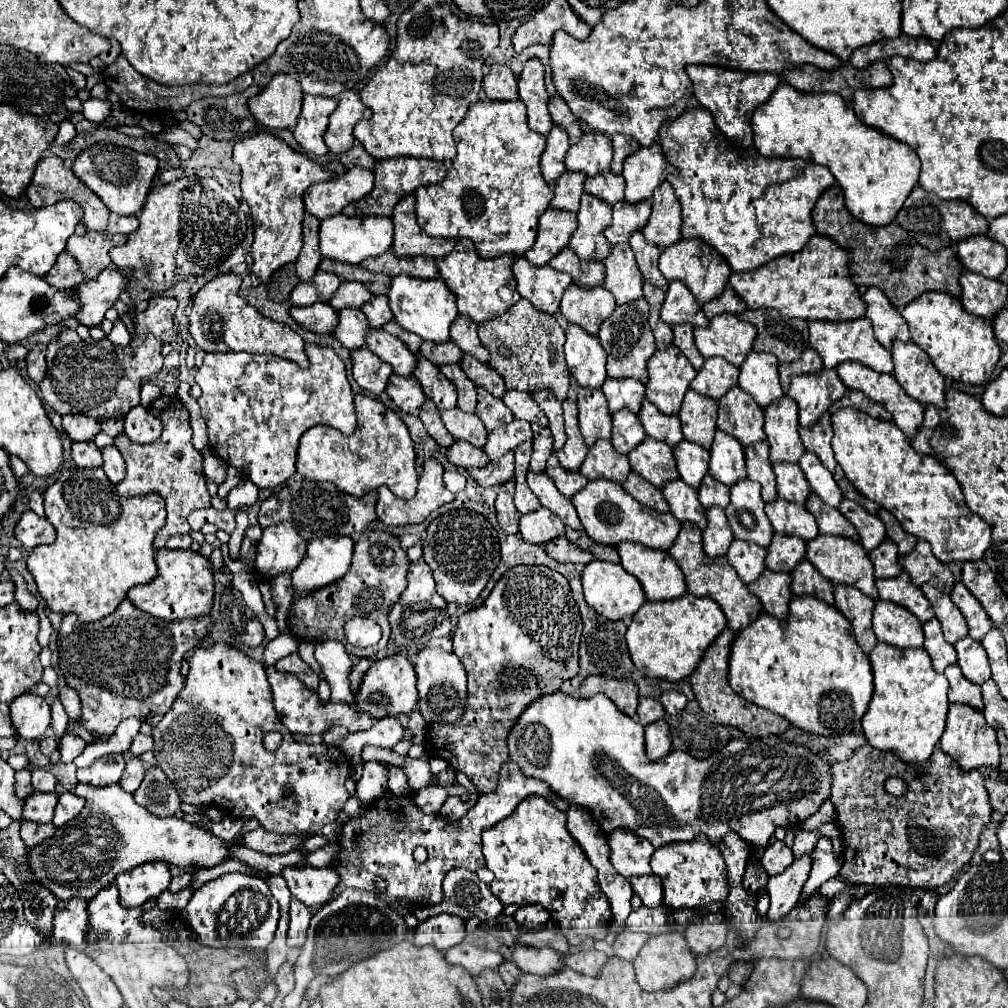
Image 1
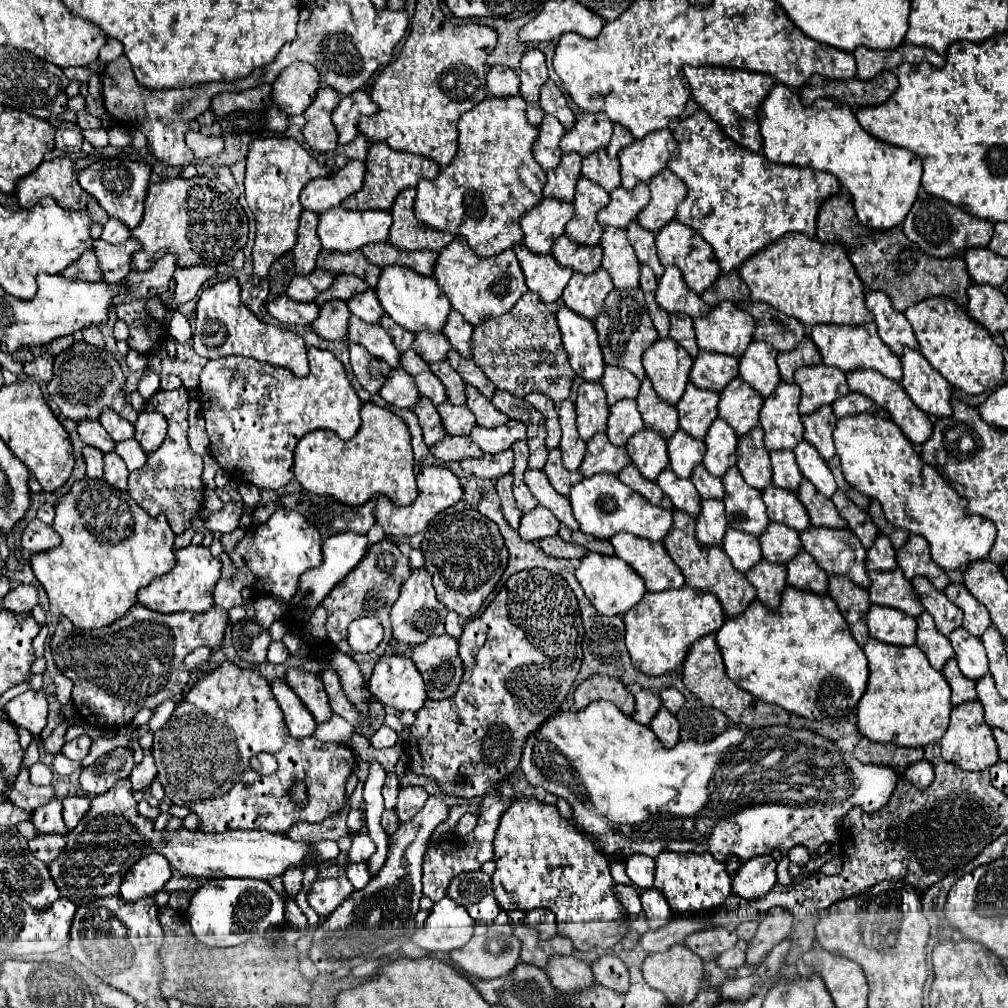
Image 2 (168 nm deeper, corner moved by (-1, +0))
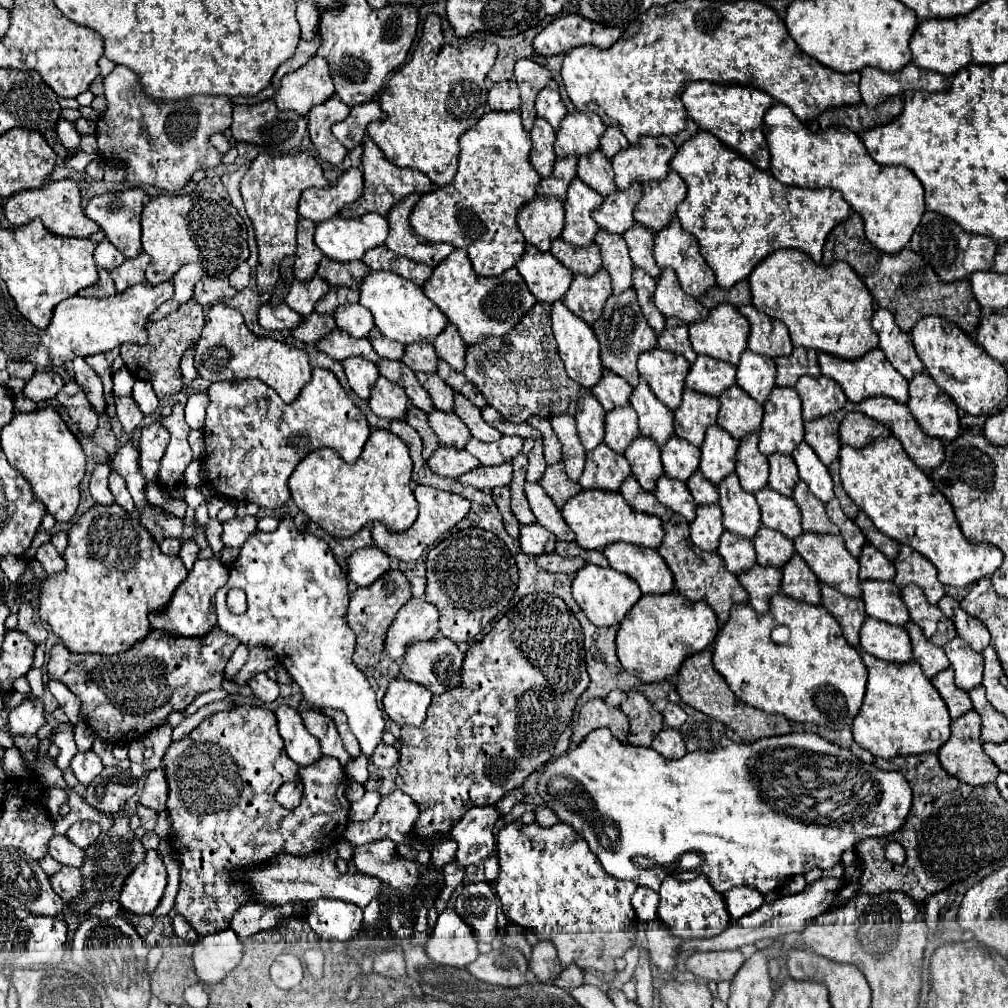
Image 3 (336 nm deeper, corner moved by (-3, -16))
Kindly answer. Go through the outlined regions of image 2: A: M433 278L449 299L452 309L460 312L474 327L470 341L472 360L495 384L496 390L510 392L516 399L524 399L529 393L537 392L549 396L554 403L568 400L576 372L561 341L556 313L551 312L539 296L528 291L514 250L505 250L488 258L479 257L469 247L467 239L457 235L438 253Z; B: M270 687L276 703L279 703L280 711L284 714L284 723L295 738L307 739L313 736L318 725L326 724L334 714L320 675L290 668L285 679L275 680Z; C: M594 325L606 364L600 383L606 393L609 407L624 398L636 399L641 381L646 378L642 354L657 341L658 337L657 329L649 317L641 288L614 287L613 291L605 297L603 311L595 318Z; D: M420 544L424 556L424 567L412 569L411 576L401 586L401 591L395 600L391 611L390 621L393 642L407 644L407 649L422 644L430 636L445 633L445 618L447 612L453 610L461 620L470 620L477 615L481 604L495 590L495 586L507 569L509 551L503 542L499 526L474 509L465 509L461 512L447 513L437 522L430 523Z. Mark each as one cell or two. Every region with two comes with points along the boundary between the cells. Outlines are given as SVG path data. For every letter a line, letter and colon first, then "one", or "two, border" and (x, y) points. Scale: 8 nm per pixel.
A: two, border (527, 290), (509, 309), (494, 317), (485, 319), (474, 327)
B: two, border (285, 679), (301, 702), (317, 725)
C: two, border (606, 365), (625, 367), (640, 381)
D: two, border (424, 567), (431, 575), (431, 583), (436, 598), (447, 611)

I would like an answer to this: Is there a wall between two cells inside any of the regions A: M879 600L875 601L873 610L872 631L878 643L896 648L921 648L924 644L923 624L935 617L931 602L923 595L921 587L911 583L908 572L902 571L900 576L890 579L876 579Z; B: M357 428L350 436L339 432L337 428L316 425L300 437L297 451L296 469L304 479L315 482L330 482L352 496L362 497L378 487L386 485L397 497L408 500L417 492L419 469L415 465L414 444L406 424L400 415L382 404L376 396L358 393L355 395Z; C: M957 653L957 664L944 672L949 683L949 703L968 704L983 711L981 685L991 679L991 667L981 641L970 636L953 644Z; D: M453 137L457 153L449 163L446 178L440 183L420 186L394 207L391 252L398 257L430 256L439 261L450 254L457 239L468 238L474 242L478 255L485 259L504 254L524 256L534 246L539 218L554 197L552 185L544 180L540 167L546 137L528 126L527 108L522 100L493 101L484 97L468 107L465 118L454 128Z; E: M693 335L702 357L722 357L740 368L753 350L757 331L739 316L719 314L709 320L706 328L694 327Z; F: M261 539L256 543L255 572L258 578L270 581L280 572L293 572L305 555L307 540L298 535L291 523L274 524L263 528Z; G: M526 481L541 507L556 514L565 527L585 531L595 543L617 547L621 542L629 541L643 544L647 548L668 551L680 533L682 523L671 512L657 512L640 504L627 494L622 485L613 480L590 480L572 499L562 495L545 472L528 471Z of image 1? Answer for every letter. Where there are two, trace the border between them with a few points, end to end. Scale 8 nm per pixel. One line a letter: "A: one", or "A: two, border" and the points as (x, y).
A: two, border (879, 599), (893, 601), (905, 607), (922, 625)
B: one
C: two, border (957, 664), (961, 673), (967, 679), (980, 686)
D: two, border (413, 193), (417, 224), (429, 235), (454, 237), (456, 239)
E: one
F: one
G: two, border (571, 499), (577, 515), (583, 530)

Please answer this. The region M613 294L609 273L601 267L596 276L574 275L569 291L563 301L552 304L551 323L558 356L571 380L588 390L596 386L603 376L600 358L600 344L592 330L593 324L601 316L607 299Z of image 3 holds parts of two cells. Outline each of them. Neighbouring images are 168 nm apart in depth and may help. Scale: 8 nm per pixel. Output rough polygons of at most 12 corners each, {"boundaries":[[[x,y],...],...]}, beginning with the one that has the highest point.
{"boundaries":[[[609,273],[574,275],[562,301],[589,326],[613,294]],[[562,301],[550,312],[558,356],[588,390],[603,376],[592,326]]]}

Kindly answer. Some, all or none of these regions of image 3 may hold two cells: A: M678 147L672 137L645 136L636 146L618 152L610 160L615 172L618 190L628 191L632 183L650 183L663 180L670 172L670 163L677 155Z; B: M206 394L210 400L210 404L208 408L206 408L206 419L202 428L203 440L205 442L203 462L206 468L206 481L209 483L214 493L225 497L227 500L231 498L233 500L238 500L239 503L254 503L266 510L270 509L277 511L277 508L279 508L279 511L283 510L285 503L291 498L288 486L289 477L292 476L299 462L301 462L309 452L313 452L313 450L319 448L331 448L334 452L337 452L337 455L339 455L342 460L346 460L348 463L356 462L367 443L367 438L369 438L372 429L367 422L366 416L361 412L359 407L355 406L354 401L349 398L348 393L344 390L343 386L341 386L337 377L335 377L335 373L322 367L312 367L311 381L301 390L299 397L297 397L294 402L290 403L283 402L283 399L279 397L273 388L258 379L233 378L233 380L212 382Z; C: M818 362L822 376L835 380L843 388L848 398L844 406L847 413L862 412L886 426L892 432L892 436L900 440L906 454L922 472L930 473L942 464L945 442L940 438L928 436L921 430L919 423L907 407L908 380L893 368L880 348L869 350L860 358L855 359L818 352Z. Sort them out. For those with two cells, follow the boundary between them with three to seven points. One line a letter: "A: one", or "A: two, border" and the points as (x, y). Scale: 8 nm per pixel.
A: one
B: one
C: two, border (848, 401), (858, 402), (871, 395), (883, 395), (905, 403)

